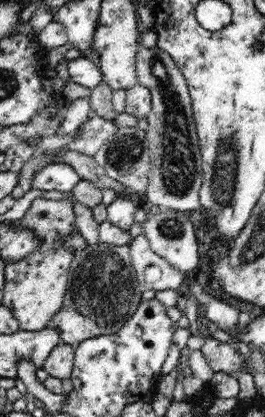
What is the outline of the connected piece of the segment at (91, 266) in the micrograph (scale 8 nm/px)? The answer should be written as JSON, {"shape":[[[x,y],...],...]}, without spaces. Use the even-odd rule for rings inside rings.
{"shape":[[[95,243],[74,252],[68,272],[63,307],[47,327],[55,329],[63,343],[78,345],[88,338],[115,334],[140,306],[141,284],[132,265],[130,245]]]}

